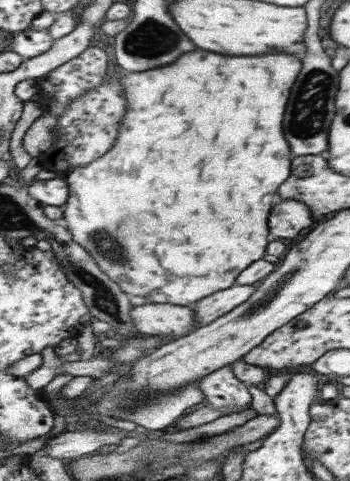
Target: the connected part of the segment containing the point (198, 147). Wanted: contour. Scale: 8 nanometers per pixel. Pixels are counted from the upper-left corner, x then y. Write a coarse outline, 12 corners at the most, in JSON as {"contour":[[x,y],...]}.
{"contour":[[190,51],[124,77],[63,178],[76,242],[190,306],[270,242],[300,61]]}

